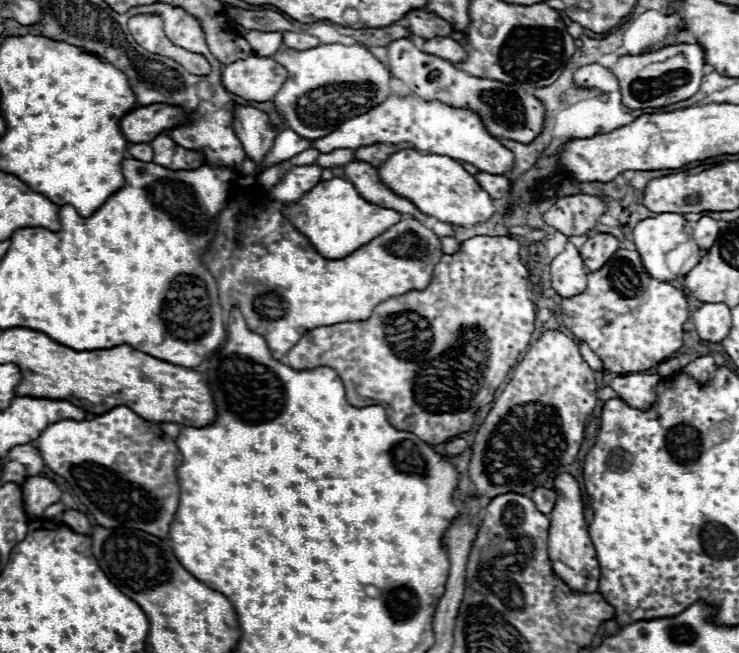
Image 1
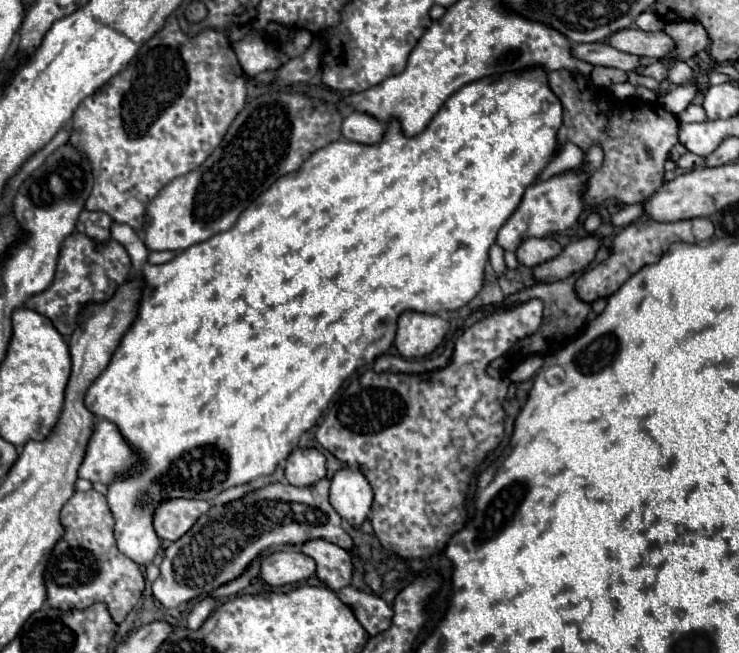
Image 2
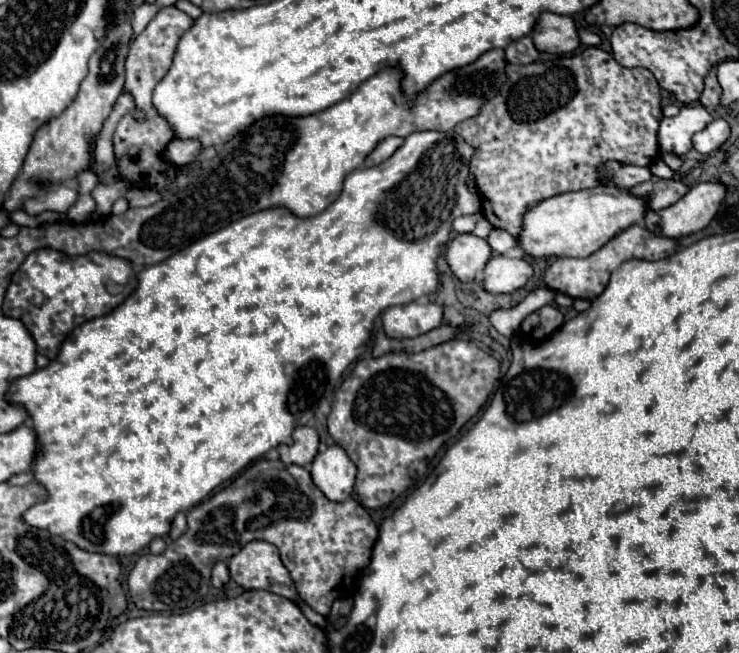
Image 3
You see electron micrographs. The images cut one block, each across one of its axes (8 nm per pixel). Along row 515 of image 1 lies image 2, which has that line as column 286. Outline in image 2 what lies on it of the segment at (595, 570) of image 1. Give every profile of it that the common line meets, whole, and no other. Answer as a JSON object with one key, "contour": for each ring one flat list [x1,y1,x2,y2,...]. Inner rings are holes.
{"contour":[[296,548,276,550,270,556,266,556,260,564,260,576,270,586,308,580,314,572,316,572,314,558,302,554]]}

